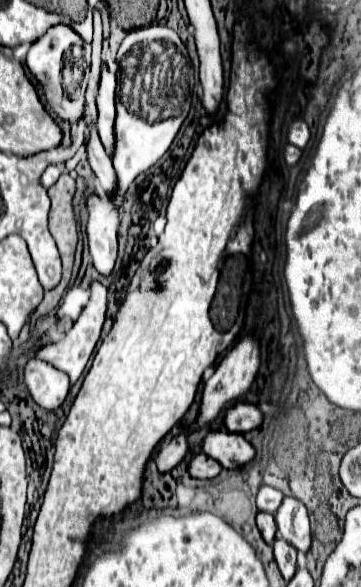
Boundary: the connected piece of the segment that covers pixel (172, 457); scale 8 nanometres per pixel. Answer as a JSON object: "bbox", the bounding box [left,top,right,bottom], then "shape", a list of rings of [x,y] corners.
{"bbox":[155,433,189,473],"shape":[[[187,433],[177,435],[167,445],[163,445],[159,449],[159,453],[155,455],[155,461],[157,461],[157,469],[161,473],[171,471],[173,467],[177,467],[185,459],[185,455],[189,453],[189,441],[187,441],[187,437],[189,437]]]}

